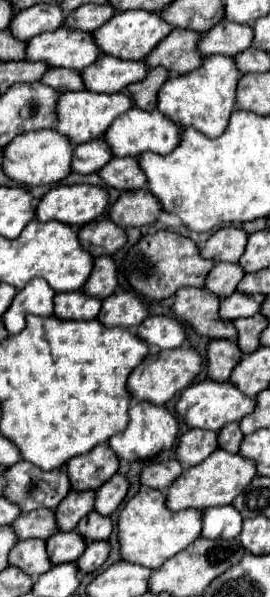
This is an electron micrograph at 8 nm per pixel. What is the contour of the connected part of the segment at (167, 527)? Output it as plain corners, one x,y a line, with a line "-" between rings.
140,488
140,492
126,502
118,516
118,542
120,542
120,556
124,562
140,564
150,570
158,568
174,556
176,552
184,550
200,536
200,510
180,510
170,512
164,506
164,492

